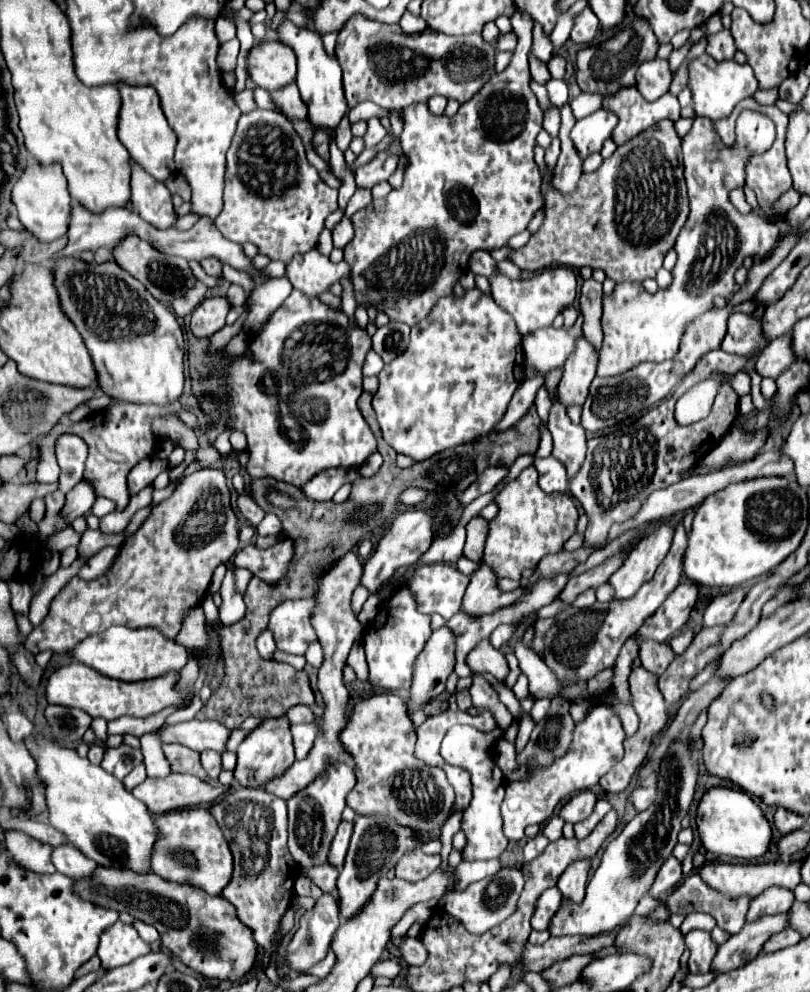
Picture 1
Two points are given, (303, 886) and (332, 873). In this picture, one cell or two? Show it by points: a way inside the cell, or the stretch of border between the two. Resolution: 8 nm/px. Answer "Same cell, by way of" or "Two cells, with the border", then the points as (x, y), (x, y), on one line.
Two cells, with the border (301, 871), (305, 875), (311, 877), (313, 881), (315, 881), (315, 883), (322, 889), (323, 894)

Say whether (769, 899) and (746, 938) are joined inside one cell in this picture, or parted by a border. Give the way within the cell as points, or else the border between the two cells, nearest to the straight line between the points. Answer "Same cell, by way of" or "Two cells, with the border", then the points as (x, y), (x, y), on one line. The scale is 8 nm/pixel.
Two cells, with the border (747, 921), (757, 920), (757, 917), (763, 915), (772, 915), (773, 913), (789, 912)

